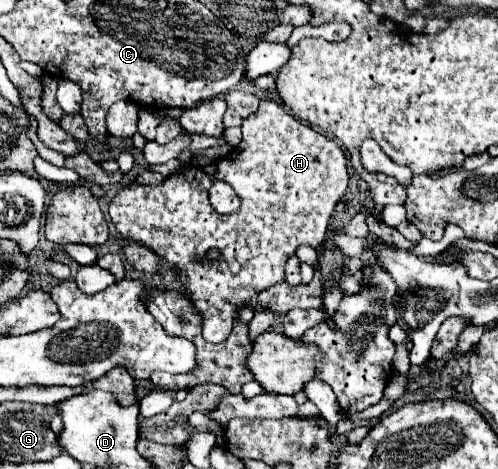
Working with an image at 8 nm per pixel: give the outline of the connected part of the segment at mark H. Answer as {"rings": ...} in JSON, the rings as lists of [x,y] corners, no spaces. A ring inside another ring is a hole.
{"rings":[[[266,97],[260,101],[258,111],[244,119],[240,145],[226,157],[216,159],[214,169],[214,175],[210,175],[204,173],[204,167],[188,161],[178,173],[168,175],[160,185],[132,183],[112,199],[110,219],[124,241],[136,241],[148,247],[176,271],[180,283],[186,287],[188,299],[202,317],[204,339],[210,343],[224,343],[238,313],[248,307],[252,297],[276,283],[284,283],[284,267],[288,257],[294,255],[300,245],[310,245],[314,249],[322,245],[334,205],[344,195],[350,177],[344,149],[338,143],[326,139],[308,125],[302,125],[284,105]],[[214,179],[226,181],[240,197],[240,209],[236,213],[220,215],[212,209],[208,189]],[[210,249],[220,251],[220,259],[216,259],[216,263],[204,263],[204,259],[200,259],[200,255]]]}

